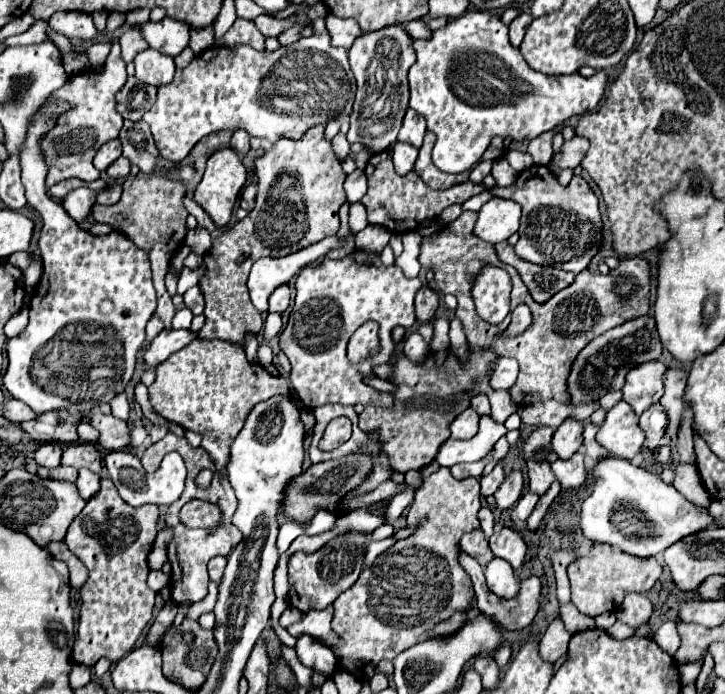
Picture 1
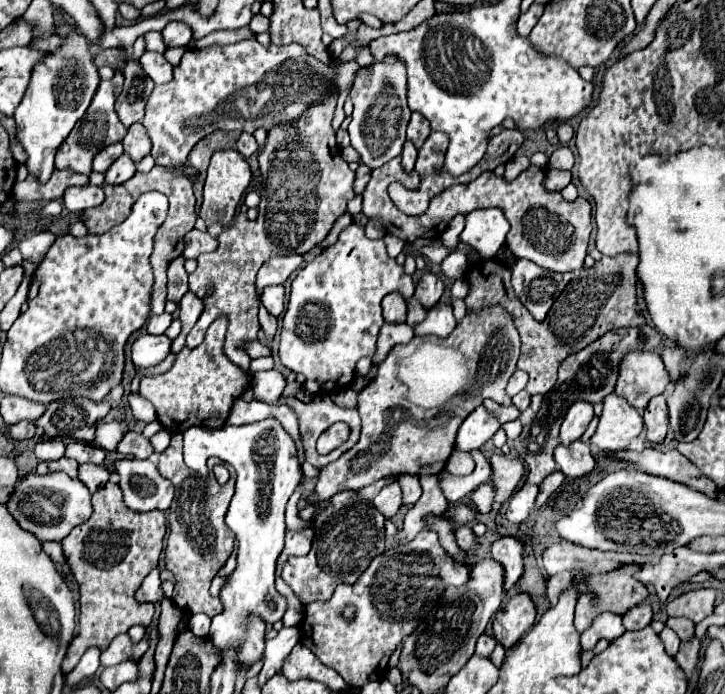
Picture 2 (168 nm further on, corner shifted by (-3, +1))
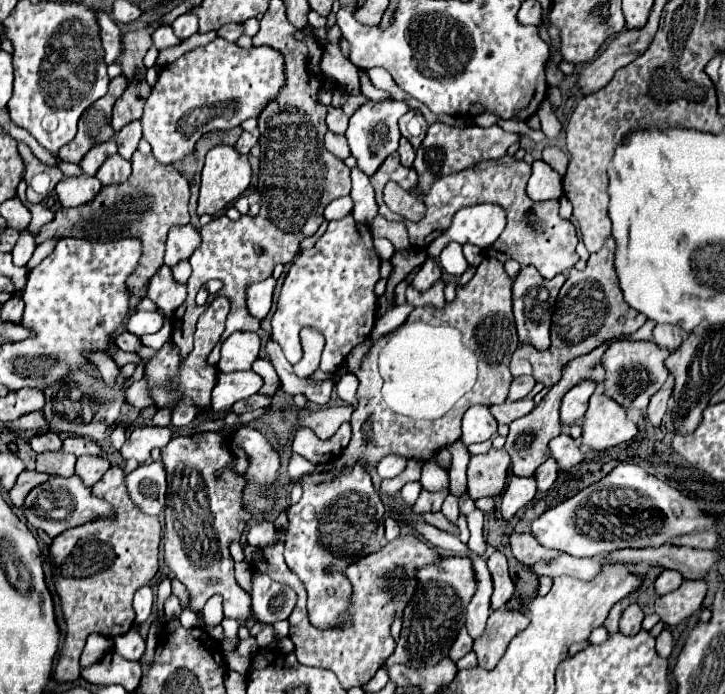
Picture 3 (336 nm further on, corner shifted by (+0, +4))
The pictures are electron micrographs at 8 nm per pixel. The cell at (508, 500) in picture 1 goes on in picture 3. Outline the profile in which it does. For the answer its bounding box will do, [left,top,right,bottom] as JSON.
[467,448,509,500]

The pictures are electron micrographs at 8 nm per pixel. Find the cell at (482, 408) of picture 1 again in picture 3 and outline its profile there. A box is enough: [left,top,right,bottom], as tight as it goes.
[489,398,535,424]

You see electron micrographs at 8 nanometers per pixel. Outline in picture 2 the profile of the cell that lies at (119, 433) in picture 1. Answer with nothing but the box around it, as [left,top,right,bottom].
[118,431,154,459]

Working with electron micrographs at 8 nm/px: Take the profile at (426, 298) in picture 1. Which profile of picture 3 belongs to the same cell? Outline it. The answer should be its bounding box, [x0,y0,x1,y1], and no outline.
[411,258,441,292]

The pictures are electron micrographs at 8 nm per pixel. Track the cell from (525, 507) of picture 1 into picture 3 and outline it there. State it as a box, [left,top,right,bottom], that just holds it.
[501,476,537,520]

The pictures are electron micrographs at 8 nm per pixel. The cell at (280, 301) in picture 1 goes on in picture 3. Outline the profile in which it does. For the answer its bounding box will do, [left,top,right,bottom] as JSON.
[247,278,275,320]

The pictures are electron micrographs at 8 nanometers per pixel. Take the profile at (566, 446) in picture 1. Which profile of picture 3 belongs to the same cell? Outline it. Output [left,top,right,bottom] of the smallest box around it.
[561,380,595,428]

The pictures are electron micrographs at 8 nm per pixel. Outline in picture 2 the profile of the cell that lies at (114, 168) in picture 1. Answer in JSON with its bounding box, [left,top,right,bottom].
[104,155,136,185]

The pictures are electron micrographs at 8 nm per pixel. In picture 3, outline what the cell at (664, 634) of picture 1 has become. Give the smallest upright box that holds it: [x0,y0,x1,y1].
[657,630,673,658]

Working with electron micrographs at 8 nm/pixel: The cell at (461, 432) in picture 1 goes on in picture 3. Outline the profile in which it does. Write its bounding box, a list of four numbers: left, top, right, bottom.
[463,406,497,446]

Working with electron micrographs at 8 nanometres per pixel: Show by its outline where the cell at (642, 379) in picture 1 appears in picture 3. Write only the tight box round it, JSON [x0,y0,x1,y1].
[601,340,669,410]

